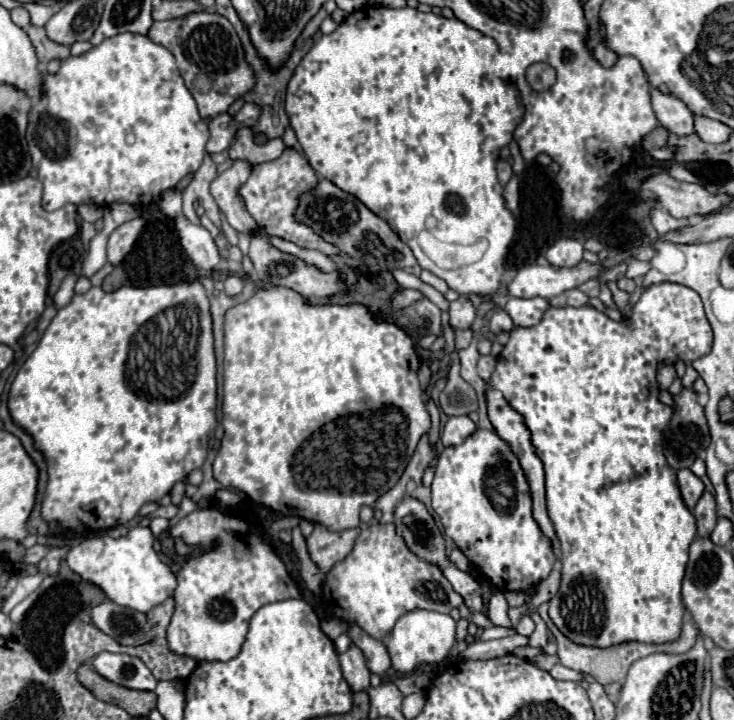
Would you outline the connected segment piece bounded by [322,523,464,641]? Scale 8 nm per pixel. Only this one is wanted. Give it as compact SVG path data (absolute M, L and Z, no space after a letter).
M376 523L358 535L352 553L326 575L322 599L338 619L362 627L376 641L384 641L384 637L392 633L394 623L408 611L432 609L450 613L464 603L436 567L420 563L414 553L404 547L394 531L394 523Z

